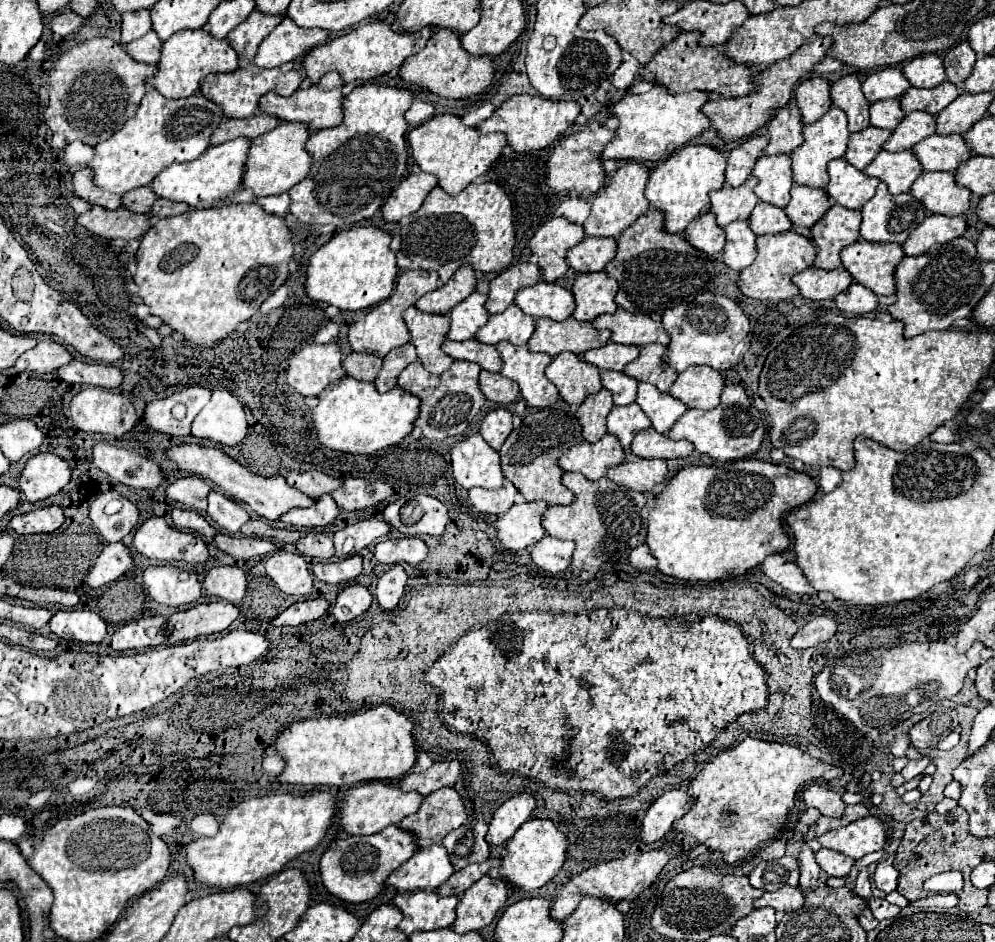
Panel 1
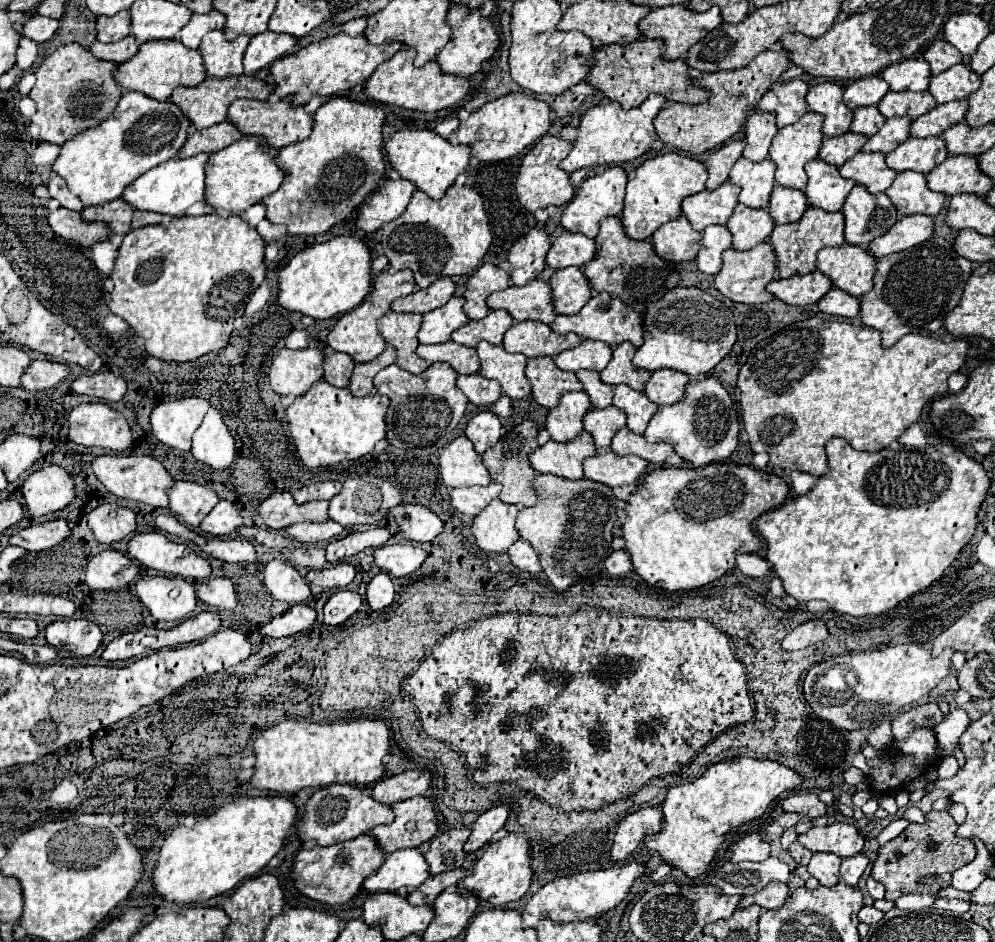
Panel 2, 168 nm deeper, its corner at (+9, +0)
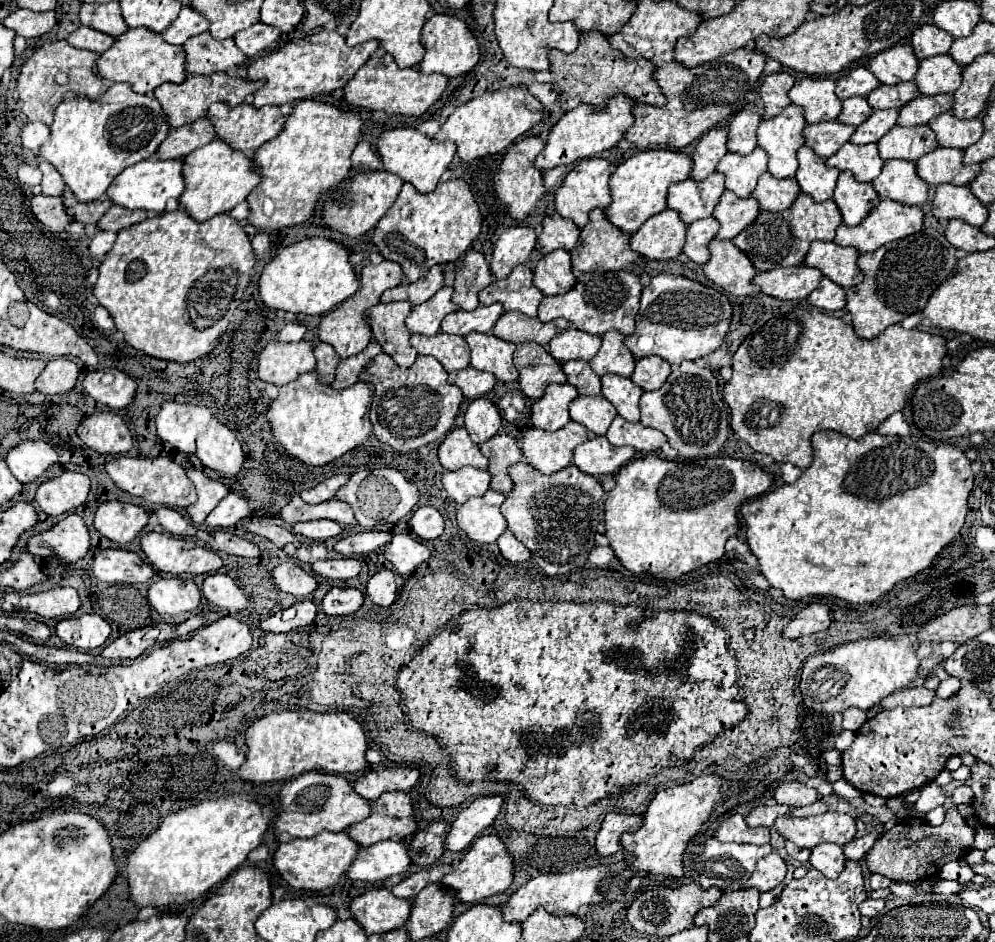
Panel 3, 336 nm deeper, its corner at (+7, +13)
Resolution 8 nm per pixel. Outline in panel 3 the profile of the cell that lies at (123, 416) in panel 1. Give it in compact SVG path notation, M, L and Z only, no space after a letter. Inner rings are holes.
M93 414L87 416L77 428L77 436L81 442L97 454L127 454L133 448L131 432L125 420L117 414Z

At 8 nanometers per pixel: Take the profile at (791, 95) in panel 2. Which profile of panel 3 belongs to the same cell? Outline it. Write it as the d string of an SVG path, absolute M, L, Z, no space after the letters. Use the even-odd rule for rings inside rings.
M777 72L777 74L769 74L767 78L763 78L761 88L759 88L763 106L765 106L763 118L773 118L785 106L789 106L787 92L791 90L793 84L795 84L795 78L787 72Z

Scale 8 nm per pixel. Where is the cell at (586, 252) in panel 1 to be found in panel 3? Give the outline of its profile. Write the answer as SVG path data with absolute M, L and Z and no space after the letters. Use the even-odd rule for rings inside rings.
M547 216L541 222L541 234L537 236L537 244L535 250L539 250L541 254L549 254L557 248L563 250L571 250L577 244L577 234L579 228L573 226L573 222L569 222L567 218L559 218L559 216Z

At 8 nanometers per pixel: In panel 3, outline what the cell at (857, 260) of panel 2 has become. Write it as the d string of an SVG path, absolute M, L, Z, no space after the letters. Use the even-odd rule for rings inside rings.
M813 242L803 260L805 266L821 270L821 274L843 288L857 286L861 272L857 270L859 252L853 248L841 248L835 242Z

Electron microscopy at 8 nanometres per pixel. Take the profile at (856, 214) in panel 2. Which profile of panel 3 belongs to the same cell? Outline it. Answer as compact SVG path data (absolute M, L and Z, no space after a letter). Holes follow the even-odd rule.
M841 172L833 192L833 200L839 206L843 222L847 226L855 226L861 222L861 218L865 218L865 214L869 214L869 210L873 210L873 206L877 206L879 196L871 184L857 184L853 174Z

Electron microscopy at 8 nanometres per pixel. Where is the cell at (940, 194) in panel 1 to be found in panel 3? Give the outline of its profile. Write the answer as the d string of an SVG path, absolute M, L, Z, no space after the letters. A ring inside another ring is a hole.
M887 160L871 186L881 198L889 198L907 206L921 206L927 200L929 190L929 186L917 178L913 162L905 160Z

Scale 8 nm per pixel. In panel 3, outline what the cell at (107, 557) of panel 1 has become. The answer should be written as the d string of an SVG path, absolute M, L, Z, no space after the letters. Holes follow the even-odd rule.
M103 550L95 556L93 574L109 584L147 584L153 578L153 568L135 552Z

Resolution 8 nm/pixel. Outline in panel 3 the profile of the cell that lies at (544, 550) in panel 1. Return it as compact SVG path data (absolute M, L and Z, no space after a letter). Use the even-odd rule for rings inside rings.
M505 530L497 538L497 546L499 546L501 556L509 562L525 562L531 556L529 550L525 550L525 546L521 546L521 542L517 542L517 538L513 538L513 534L509 534L509 530Z

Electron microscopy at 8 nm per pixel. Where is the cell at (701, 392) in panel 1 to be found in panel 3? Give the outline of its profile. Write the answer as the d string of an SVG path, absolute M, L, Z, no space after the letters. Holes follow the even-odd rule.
M647 356L635 362L635 370L631 374L631 380L641 386L643 390L655 390L661 388L665 378L671 374L671 366L657 358L657 356Z

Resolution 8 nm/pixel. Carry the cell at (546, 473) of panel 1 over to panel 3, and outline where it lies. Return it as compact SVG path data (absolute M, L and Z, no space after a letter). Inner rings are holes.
M497 434L481 444L483 456L489 460L487 472L491 474L491 488L507 494L513 488L513 482L507 474L507 468L521 460L519 442L507 434Z

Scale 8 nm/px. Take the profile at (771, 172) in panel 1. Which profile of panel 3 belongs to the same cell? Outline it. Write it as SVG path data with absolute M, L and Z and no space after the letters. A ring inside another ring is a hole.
M755 148L751 154L741 156L741 154L725 154L719 164L717 172L725 174L725 188L737 194L739 198L747 198L755 184L757 178L765 172L765 154L761 148Z

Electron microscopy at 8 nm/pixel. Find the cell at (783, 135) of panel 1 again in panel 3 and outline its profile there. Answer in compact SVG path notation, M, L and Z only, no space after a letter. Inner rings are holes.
M743 108L727 122L727 150L735 154L749 154L757 146L757 126L761 122L761 112L755 112L751 108Z

